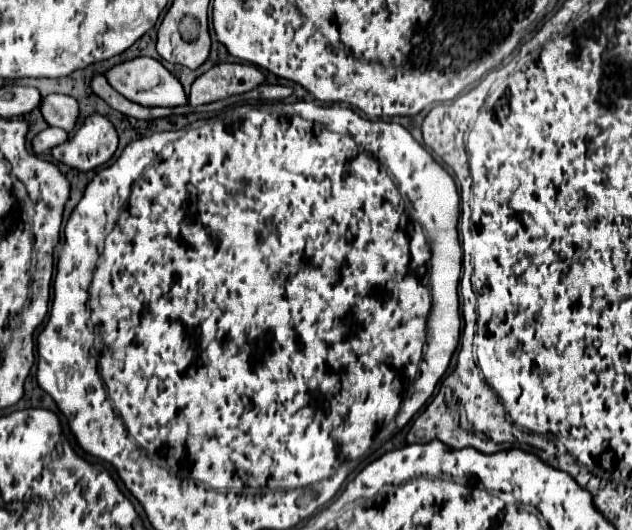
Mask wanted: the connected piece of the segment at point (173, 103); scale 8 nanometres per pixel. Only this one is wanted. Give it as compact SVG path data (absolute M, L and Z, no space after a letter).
M137 57L131 61L117 63L105 73L105 77L115 91L145 107L177 107L187 103L181 83L157 59L151 59L151 57Z

